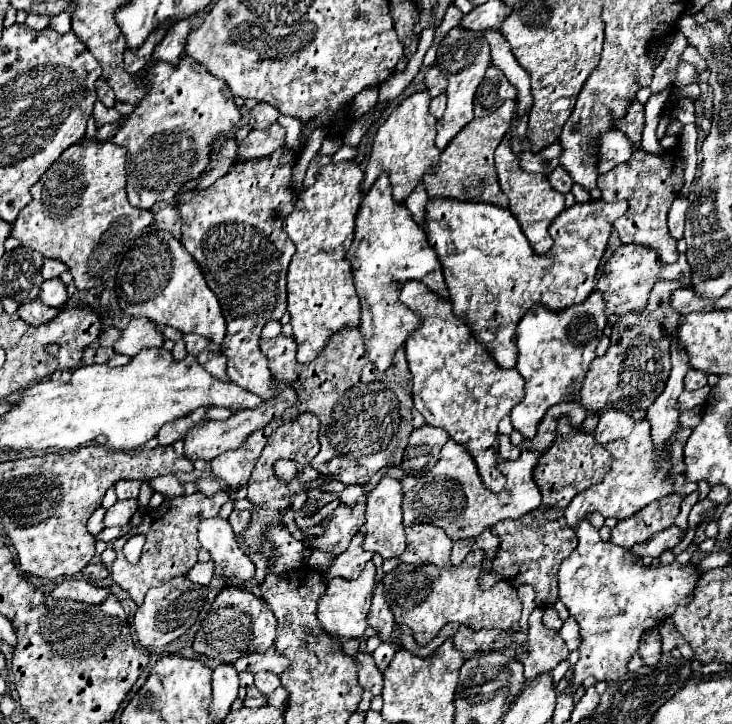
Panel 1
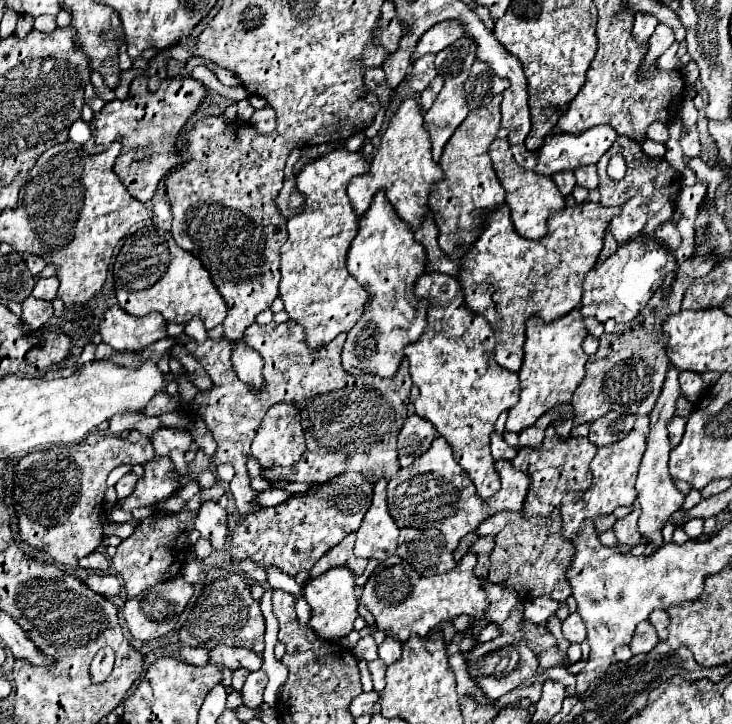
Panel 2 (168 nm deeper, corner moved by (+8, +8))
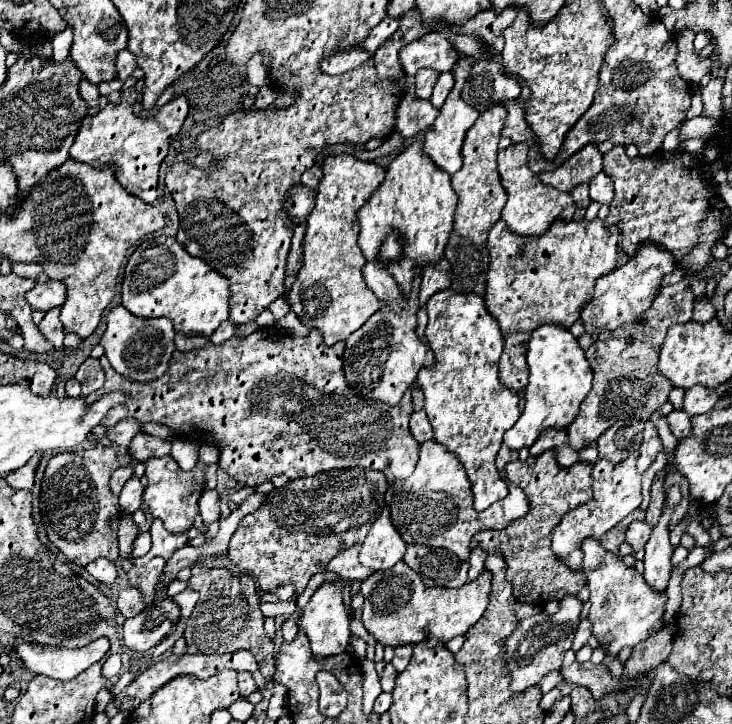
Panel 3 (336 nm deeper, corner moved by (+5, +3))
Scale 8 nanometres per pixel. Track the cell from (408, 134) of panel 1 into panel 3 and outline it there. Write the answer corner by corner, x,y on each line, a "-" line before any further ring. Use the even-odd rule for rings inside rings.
413,142
405,152
395,156
387,168
387,178
369,202
359,210
359,248
367,260
379,258
379,248
393,230
403,240
403,252
397,260
387,260
385,266
403,290
403,296
411,294
411,282
427,264
437,264
445,258
445,246
453,232
453,214
457,206
457,194
451,188
451,176
439,170
421,152
421,142

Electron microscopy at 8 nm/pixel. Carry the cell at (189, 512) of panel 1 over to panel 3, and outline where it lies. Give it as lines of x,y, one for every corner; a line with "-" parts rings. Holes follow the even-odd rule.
153,558
149,564
145,564
141,568
131,568
127,572
131,586
139,588
143,592
143,596
145,596
145,602
149,602
149,604
155,598
155,586
161,580
163,566
165,566
165,560
163,558

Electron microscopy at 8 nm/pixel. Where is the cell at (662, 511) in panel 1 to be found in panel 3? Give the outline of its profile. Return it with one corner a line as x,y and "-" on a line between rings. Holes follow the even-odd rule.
631,522
629,528
627,528
627,544
631,544
633,550
641,550
647,544
647,540
649,540
649,532
651,532
649,524

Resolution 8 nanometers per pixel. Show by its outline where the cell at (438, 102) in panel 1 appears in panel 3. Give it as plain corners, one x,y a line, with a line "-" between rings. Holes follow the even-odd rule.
443,72
443,74
439,76
439,80
437,80
435,88
433,88
433,96
431,96
431,104
433,104
435,108
441,108
441,106
443,106
443,102
447,100
453,84
455,84
455,80
453,80
453,74
451,74
451,72

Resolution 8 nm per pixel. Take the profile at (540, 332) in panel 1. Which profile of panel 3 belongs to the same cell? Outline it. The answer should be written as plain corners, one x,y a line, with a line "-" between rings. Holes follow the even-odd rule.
541,326
533,332
527,346
527,364
531,376
525,388
525,408
515,426
505,432
503,440
511,450
531,448
537,438
549,428
565,430
575,420
581,402
591,390
593,380
591,366
575,336
569,330
557,326

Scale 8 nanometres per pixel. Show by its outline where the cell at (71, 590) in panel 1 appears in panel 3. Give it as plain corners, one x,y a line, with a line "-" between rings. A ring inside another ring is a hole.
125,588
119,592
119,600
117,600
117,608
119,612
129,618
129,616
137,616
137,612
143,612
145,610
145,602
143,602
143,596
141,596
141,590
137,588

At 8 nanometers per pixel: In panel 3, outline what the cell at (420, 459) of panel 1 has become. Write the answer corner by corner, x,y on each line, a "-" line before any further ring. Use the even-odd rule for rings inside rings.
425,410
413,412
409,428
411,428
411,434
415,436
415,440
417,440
419,444
423,444
423,442
427,442
427,440
433,440
433,428
431,428
431,424
429,424
429,418
427,418

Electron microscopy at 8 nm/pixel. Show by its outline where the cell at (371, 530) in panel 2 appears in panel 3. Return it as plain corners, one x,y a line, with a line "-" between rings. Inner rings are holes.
385,508
383,512
385,514
381,514
371,526
359,552
359,562
371,568
373,572
393,568
399,560
403,560
405,550
407,550
399,532
391,524
389,508

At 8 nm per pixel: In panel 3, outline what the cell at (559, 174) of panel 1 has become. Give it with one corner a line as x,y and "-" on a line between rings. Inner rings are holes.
581,184
577,186
573,192
571,192
577,208
587,208
591,204
591,198
589,198
589,186
587,184

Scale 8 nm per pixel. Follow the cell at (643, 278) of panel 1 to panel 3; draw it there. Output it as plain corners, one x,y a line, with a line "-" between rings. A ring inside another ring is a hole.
641,248
637,250
635,258
631,258
625,266
601,276
595,284
595,292
591,302
581,312
581,322
589,334
599,334
603,330
615,330
623,322
629,322
641,316
645,310
651,308
655,296
659,294
661,280
665,274
675,270
673,256
641,256

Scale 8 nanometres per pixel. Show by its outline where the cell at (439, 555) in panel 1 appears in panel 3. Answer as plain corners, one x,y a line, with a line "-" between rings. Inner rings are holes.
409,546
403,560
429,588
461,588
467,582
469,562
461,562
445,548

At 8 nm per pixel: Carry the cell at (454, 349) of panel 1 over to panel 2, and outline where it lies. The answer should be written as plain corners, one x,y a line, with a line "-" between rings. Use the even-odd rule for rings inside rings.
420,275
414,285
414,295
426,299
428,309
428,331
404,351
410,361
412,383
420,389
414,409
450,443
456,461
474,481
478,495
484,499
492,497
500,489
500,477
490,455
490,433
498,415
518,403
518,375
494,361
494,331
484,317
472,315
466,309
460,283
452,275

